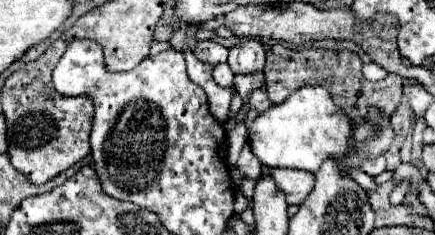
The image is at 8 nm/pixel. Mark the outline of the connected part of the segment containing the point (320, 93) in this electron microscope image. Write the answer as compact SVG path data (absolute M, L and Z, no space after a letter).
M306 86L296 90L286 102L258 114L250 124L248 140L252 154L264 168L298 168L316 172L324 158L344 158L348 154L348 138L352 120L334 106L328 90L320 86Z

